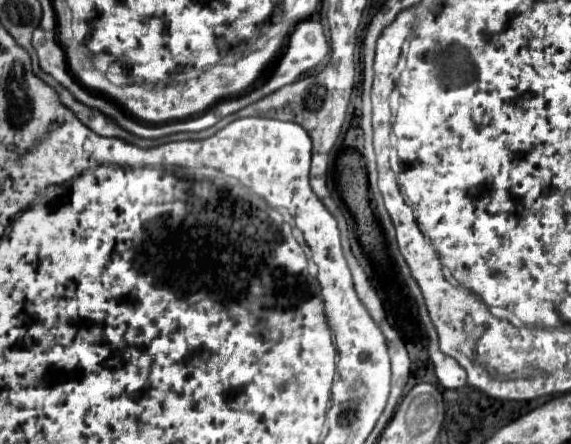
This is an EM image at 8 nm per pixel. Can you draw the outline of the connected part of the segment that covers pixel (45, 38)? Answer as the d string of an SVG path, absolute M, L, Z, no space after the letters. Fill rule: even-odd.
M52 16L54 20L48 20L44 24L40 24L34 30L32 36L32 46L38 52L38 56L42 56L43 61L46 61L46 68L50 68L50 74L64 86L64 88L74 88L76 80L70 74L64 48L56 42L56 16Z

